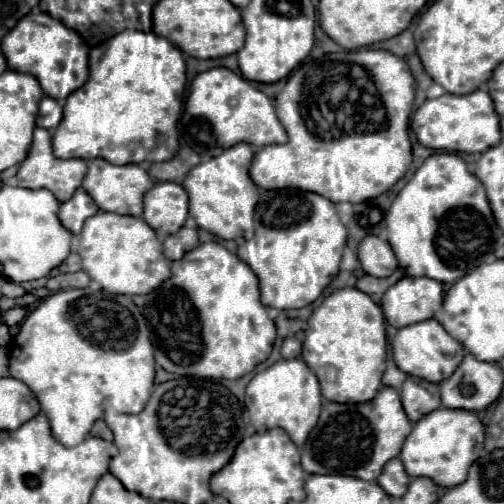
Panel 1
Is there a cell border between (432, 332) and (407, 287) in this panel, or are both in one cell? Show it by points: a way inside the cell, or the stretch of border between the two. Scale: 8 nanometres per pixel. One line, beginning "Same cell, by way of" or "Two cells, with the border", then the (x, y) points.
Two cells, with the border (397, 329), (405, 328), (408, 327), (410, 324), (417, 324), (423, 322), (424, 320), (432, 319), (434, 317)

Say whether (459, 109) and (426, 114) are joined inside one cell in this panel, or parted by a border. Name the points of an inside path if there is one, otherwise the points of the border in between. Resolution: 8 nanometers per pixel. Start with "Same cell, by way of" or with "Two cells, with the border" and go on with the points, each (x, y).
Same cell, by way of (441, 109), (432, 105)

